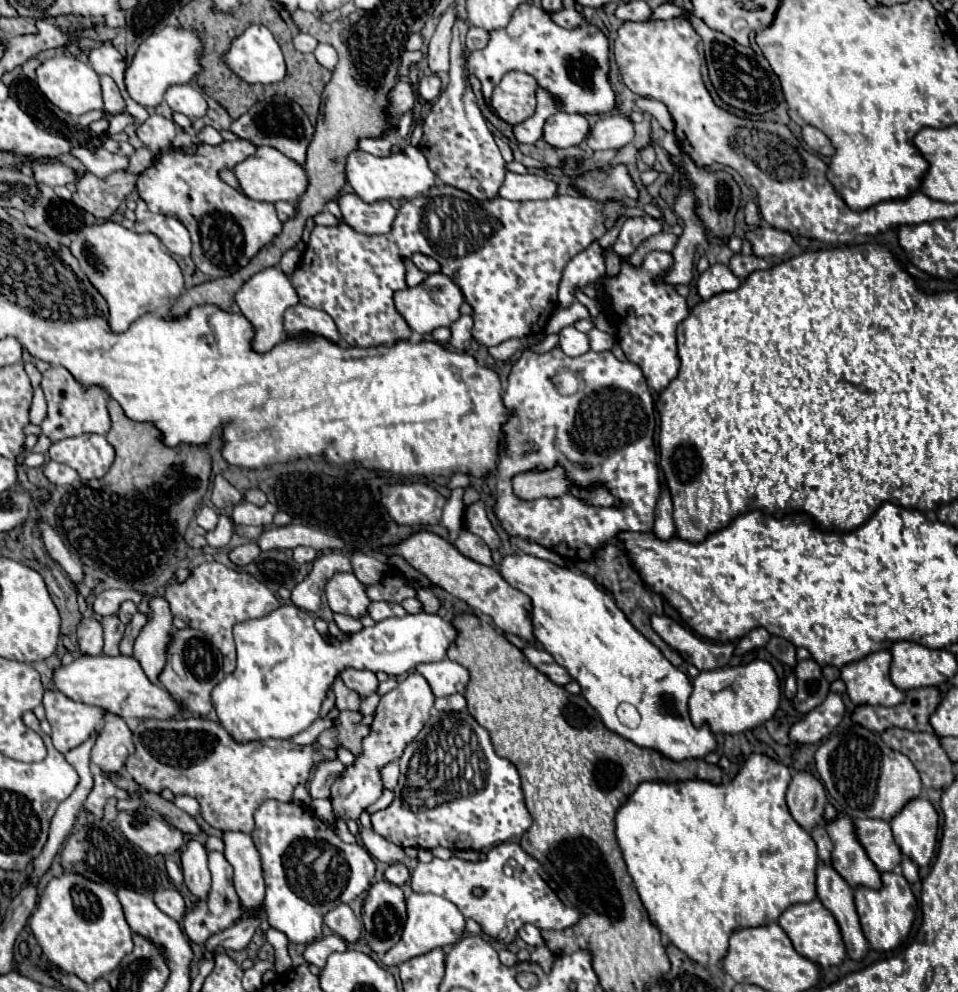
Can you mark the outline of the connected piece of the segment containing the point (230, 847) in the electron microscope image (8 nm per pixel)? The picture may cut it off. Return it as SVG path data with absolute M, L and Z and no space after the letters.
M224 832L224 856L234 868L234 886L246 908L264 900L264 878L260 868L260 854L246 832Z

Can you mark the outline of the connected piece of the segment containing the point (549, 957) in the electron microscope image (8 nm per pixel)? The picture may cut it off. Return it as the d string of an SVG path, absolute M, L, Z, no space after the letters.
M540 946L540 952L532 952L532 962L538 964L544 972L550 972L550 970L552 970L554 958L556 958L556 956L554 956L546 946Z

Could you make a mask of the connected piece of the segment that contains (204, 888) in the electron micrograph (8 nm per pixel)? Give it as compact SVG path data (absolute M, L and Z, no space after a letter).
M190 840L180 850L184 882L196 898L204 898L210 890L210 870L208 852L198 840Z

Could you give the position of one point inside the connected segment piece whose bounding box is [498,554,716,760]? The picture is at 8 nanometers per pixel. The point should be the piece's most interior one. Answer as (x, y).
(578, 623)

